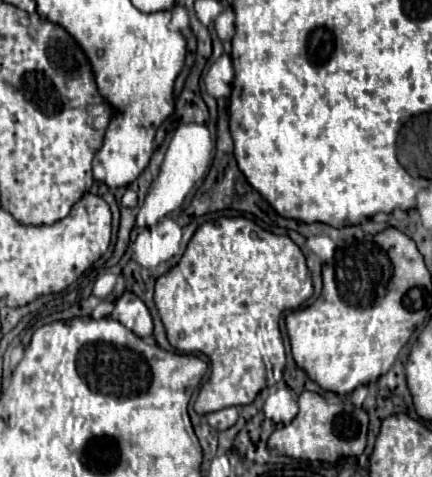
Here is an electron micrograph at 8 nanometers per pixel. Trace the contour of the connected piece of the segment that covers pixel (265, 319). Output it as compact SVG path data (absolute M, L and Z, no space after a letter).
M242 216L210 220L194 232L180 262L156 280L154 302L166 328L168 342L180 352L202 352L212 362L212 376L208 384L202 386L194 404L196 414L250 404L264 386L272 386L282 378L286 352L279 330L280 317L284 310L302 306L312 292L306 258L288 236L262 230L256 222Z

